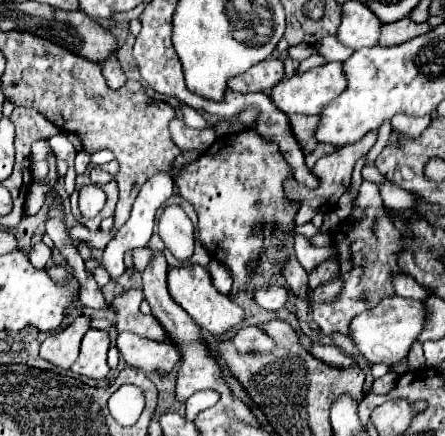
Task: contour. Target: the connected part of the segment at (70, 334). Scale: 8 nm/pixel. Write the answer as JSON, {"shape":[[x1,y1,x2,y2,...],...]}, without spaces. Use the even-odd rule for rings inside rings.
{"shape":[[81,314,77,318,73,318,73,322,63,328,61,332,53,332,49,334,43,342,41,342,41,358,49,360,51,364,69,370,71,364,77,360,79,354,79,344,83,334,91,328,91,316]]}

